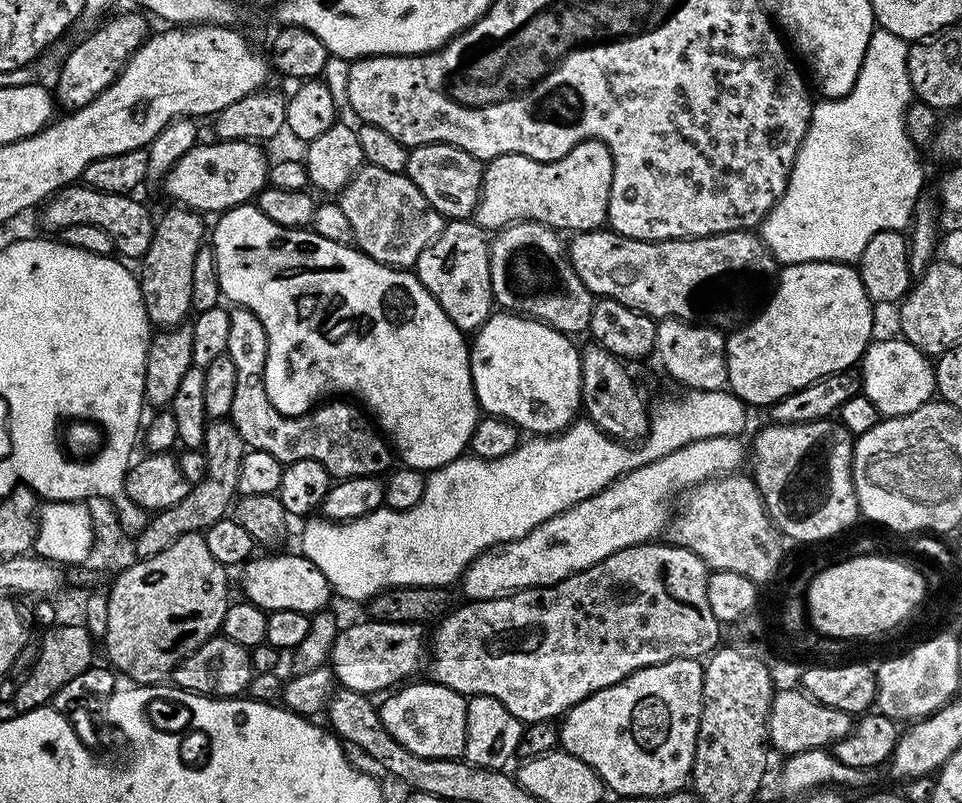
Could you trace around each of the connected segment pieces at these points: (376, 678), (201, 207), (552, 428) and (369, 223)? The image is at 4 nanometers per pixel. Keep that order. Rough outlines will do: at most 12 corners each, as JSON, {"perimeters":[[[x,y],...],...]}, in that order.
{"perimeters":[[[378,622],[337,631],[339,687],[392,690],[423,664],[421,625]],[[250,140],[197,143],[162,187],[219,214],[255,201],[270,160]],[[507,310],[470,344],[489,416],[551,436],[581,411],[567,335]],[[364,164],[338,193],[355,247],[415,269],[446,217],[407,174]]]}

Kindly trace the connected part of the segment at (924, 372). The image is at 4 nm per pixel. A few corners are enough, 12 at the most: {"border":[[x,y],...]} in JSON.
{"border":[[903,338],[873,339],[862,394],[884,418],[937,395],[933,361]]}

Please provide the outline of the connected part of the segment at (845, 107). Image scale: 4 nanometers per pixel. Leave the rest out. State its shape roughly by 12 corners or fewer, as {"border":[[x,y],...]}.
{"border":[[873,31],[758,226],[777,265],[912,223],[909,45]]}

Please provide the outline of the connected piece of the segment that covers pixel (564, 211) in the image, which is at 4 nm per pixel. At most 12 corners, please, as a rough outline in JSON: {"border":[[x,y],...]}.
{"border":[[584,140],[557,160],[484,164],[474,222],[568,234],[607,221],[614,158]]}

